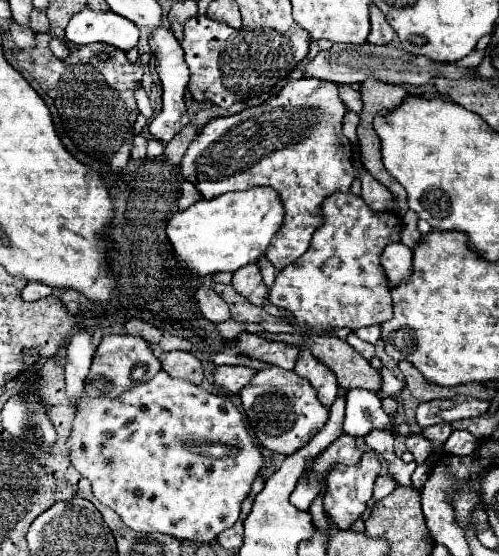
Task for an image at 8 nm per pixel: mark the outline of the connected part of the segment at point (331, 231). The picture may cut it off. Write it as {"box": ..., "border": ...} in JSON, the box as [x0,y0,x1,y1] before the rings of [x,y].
{"box":[269,192,401,332],"border":[[[351,192],[325,198],[321,212],[323,226],[313,232],[309,250],[277,274],[269,292],[271,304],[289,310],[295,316],[293,324],[321,332],[346,327],[354,331],[387,322],[393,316],[391,286],[379,256],[387,244],[399,242],[401,218],[395,212],[371,210]]]}

